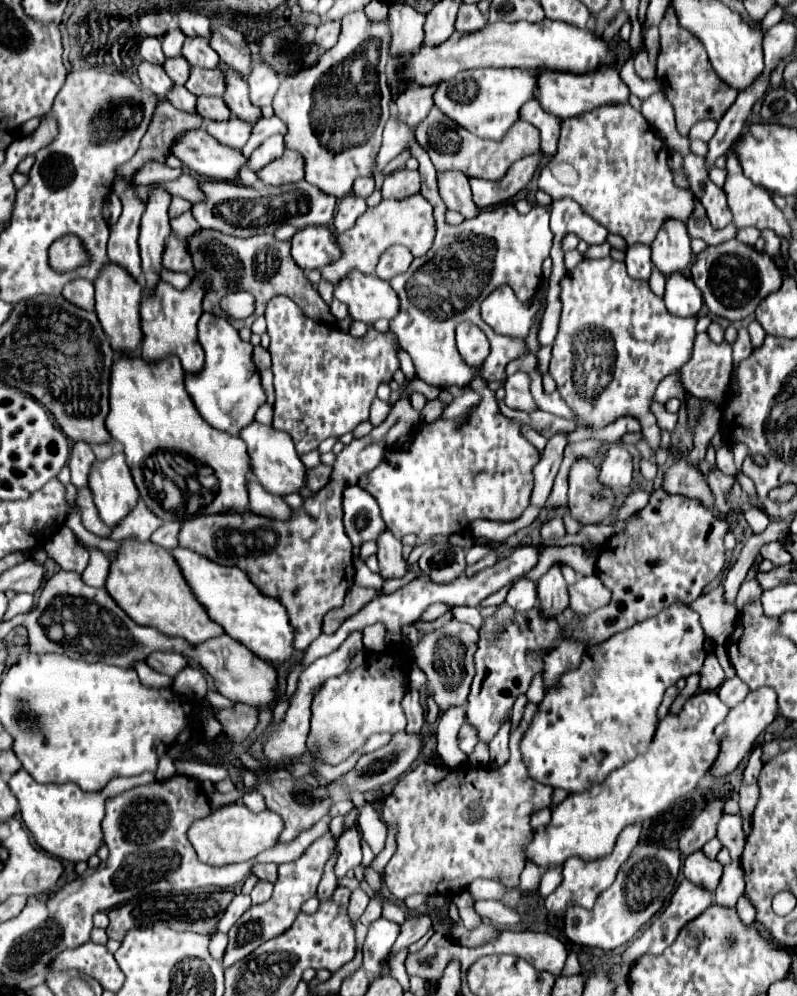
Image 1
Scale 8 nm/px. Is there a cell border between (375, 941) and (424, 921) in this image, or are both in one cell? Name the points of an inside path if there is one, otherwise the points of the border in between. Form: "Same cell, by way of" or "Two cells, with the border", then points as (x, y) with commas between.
Two cells, with the border (390, 955), (392, 946), (394, 945), (394, 942), (396, 942), (398, 936), (400, 935), (401, 925)

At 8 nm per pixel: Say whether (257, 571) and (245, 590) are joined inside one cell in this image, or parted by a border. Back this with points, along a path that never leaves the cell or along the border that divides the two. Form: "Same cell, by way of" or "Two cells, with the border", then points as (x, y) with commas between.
Two cells, with the border (203, 556), (222, 566), (232, 565), (240, 568), (260, 589), (262, 594), (272, 596), (272, 598), (277, 598), (282, 602), (288, 611), (291, 621)

